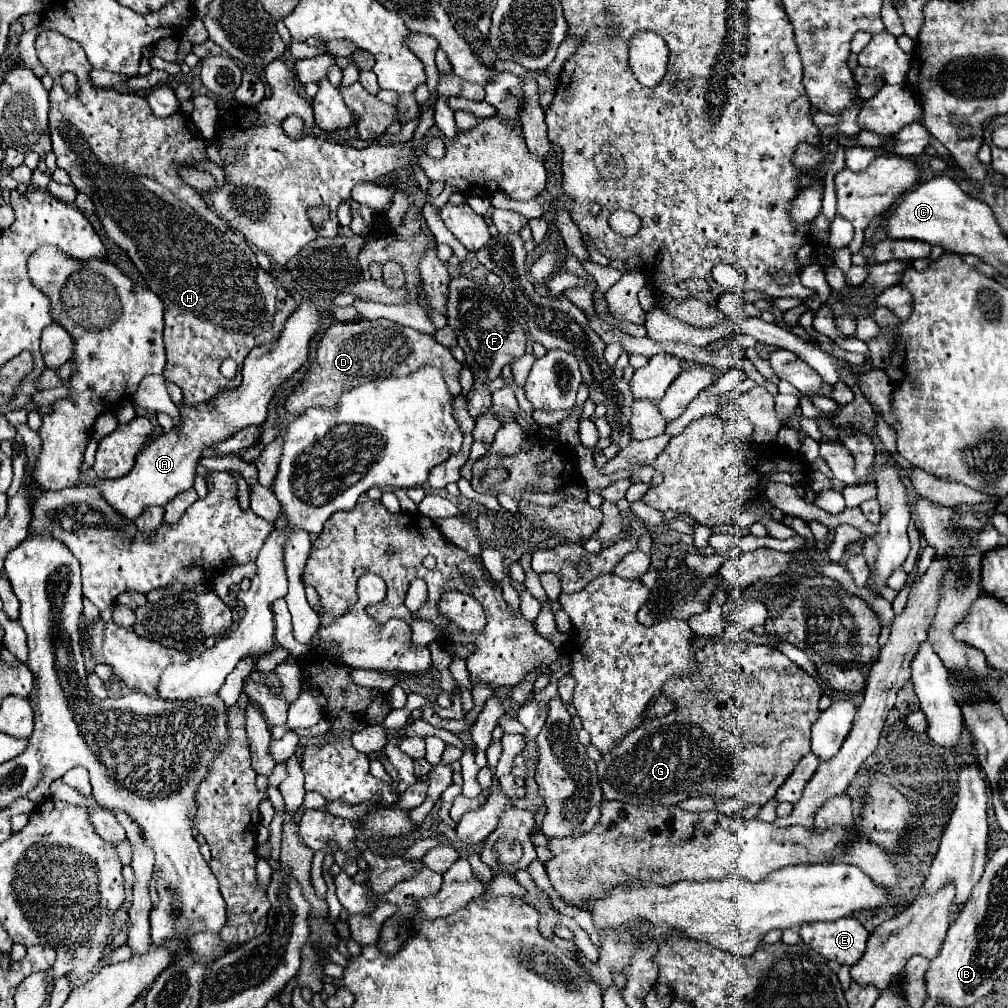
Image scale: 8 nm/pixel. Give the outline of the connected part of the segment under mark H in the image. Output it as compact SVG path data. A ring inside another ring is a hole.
M43 32L37 38L37 56L55 82L49 92L49 126L57 166L69 174L77 192L91 196L107 236L129 256L129 260L145 278L147 286L159 294L165 304L165 378L183 390L187 404L207 402L219 390L235 388L241 384L241 374L237 374L233 380L221 376L221 362L231 358L241 370L245 356L255 346L277 340L281 326L285 326L285 318L283 322L275 322L279 290L277 279L257 264L247 240L241 234L231 232L231 228L209 208L205 198L187 186L179 176L179 168L191 168L197 162L207 160L207 140L189 120L189 116L185 124L183 112L159 118L153 114L143 96L93 86L89 80L91 66L85 58L85 52L77 42L63 38L59 32ZM65 72L73 72L79 78L81 94L75 98L61 88L61 74Z

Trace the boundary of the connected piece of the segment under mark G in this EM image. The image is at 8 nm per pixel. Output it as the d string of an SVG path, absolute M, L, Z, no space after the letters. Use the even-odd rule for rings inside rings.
M727 642L727 644L707 644L705 648L699 650L697 656L697 674L693 678L671 678L665 682L663 694L667 694L671 700L677 702L677 708L673 714L665 718L655 718L655 720L645 720L637 730L633 730L629 736L621 738L617 746L605 754L601 754L601 760L597 762L597 774L599 774L599 784L603 788L605 800L621 800L627 804L659 804L659 806L671 806L687 798L701 798L701 796L715 796L715 798L741 798L745 804L755 804L763 806L769 802L777 788L787 780L787 776L795 770L799 760L809 754L809 734L811 726L817 720L819 714L819 698L821 698L821 688L815 682L813 676L803 672L797 664L793 664L785 654L781 654L775 648L769 646L757 646L749 642ZM745 754L745 776L741 772L741 758Z

